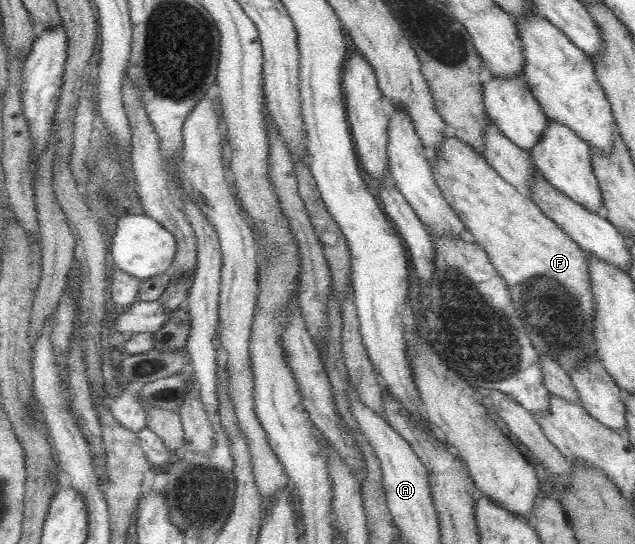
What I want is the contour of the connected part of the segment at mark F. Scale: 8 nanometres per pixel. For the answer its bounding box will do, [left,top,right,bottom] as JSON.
[430,135,595,374]

